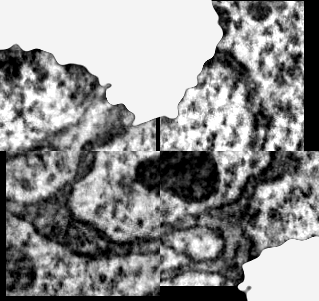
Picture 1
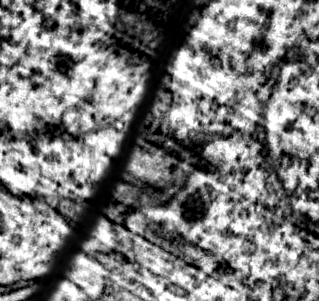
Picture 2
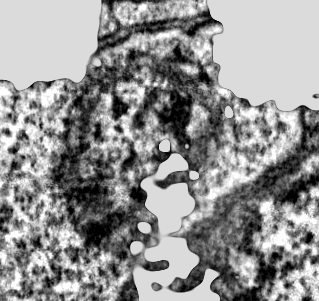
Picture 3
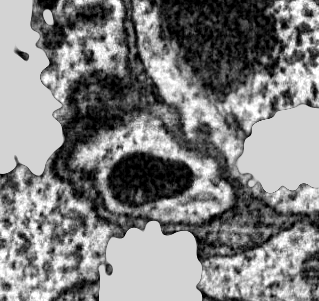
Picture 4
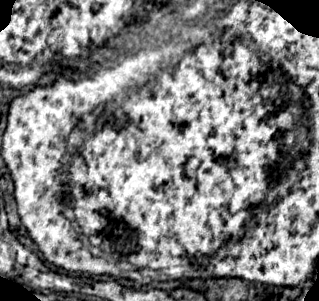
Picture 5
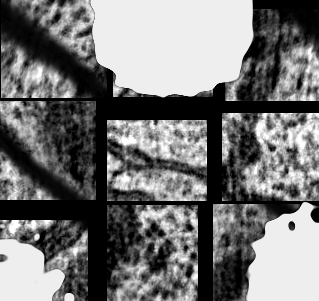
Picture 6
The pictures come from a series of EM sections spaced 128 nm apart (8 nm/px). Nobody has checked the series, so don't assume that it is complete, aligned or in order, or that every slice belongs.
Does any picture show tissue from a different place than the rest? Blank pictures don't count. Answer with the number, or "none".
none

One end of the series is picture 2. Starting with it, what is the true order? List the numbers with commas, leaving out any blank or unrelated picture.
2, 4, 1, 6, 3, 5

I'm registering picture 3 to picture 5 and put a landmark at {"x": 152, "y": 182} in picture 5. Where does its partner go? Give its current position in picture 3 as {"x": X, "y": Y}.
{"x": 157, "y": 118}

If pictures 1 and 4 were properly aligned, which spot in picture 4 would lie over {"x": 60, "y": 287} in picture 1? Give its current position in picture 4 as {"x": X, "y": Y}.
{"x": 264, "y": 292}

